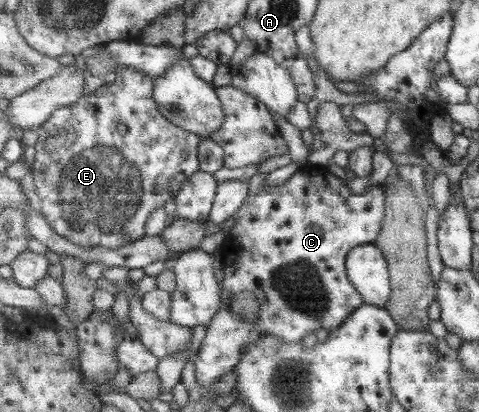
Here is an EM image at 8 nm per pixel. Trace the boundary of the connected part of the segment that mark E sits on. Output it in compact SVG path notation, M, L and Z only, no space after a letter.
M119 67L117 69L117 79L112 84L104 83L93 94L82 97L82 99L68 107L58 108L46 123L38 127L38 140L34 146L36 154L32 164L32 174L37 187L37 195L41 200L41 213L56 233L68 239L68 241L71 240L72 243L80 245L80 247L118 249L143 239L147 236L147 222L152 213L156 209L164 208L168 199L175 199L180 194L184 183L201 169L198 150L202 138L195 133L182 129L179 125L173 124L167 117L164 117L155 100L156 78L149 76L147 73L142 73L139 69Z

